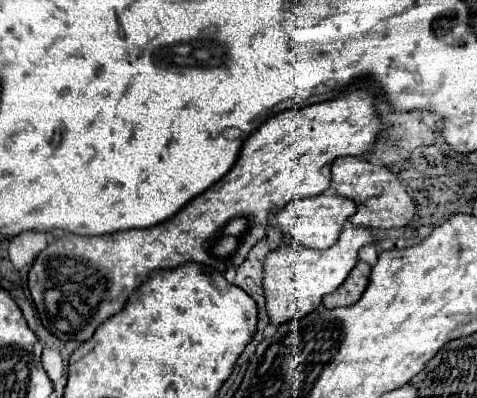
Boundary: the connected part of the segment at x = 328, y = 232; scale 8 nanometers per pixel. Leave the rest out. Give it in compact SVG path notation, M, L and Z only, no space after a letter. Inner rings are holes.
M320 194L320 196L312 196L312 198L302 198L302 200L294 200L284 208L276 208L274 210L274 220L278 224L278 228L290 236L296 244L304 244L308 248L330 248L340 232L344 222L356 212L356 204L350 198L338 196L338 194Z

